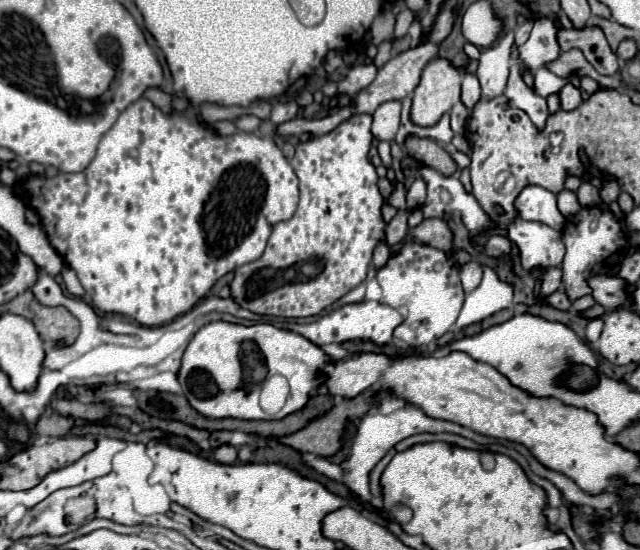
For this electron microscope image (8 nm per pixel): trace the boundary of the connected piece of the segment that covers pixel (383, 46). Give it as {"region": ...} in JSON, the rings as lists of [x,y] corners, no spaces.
{"region":[[[385,40],[385,42],[381,42],[377,48],[379,48],[379,52],[377,52],[377,56],[375,56],[375,64],[377,64],[377,68],[381,68],[381,66],[391,58],[391,42]]]}

